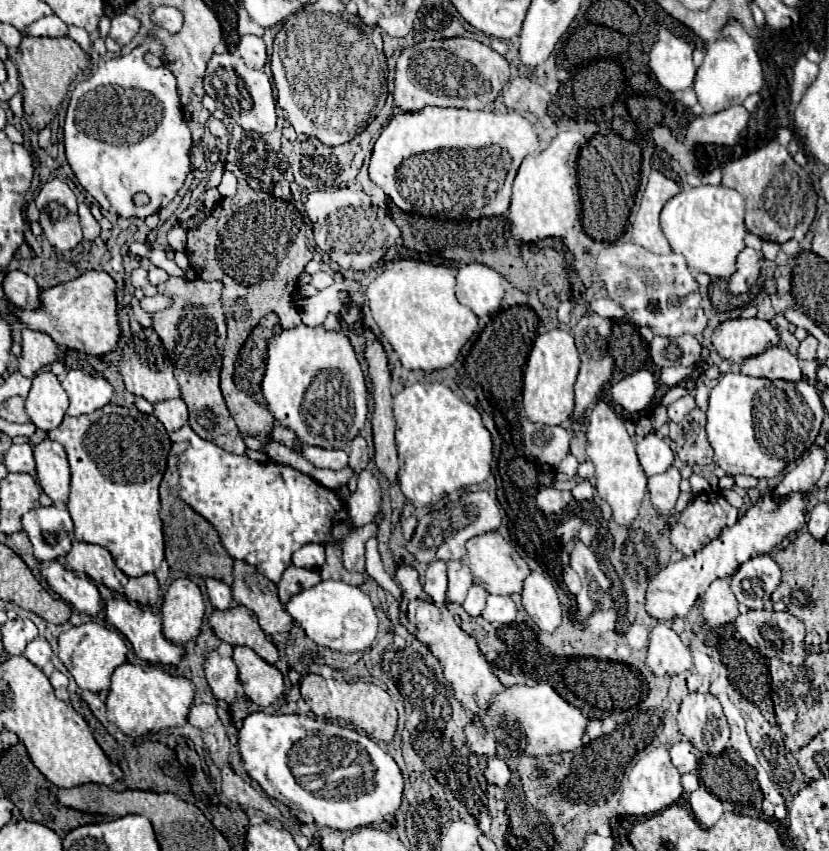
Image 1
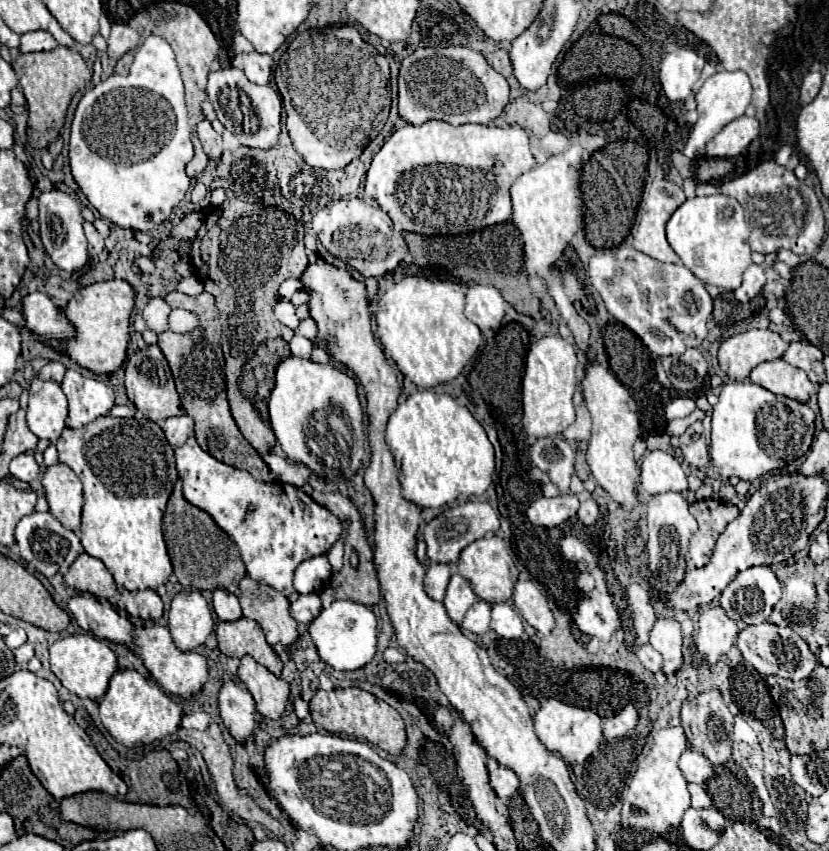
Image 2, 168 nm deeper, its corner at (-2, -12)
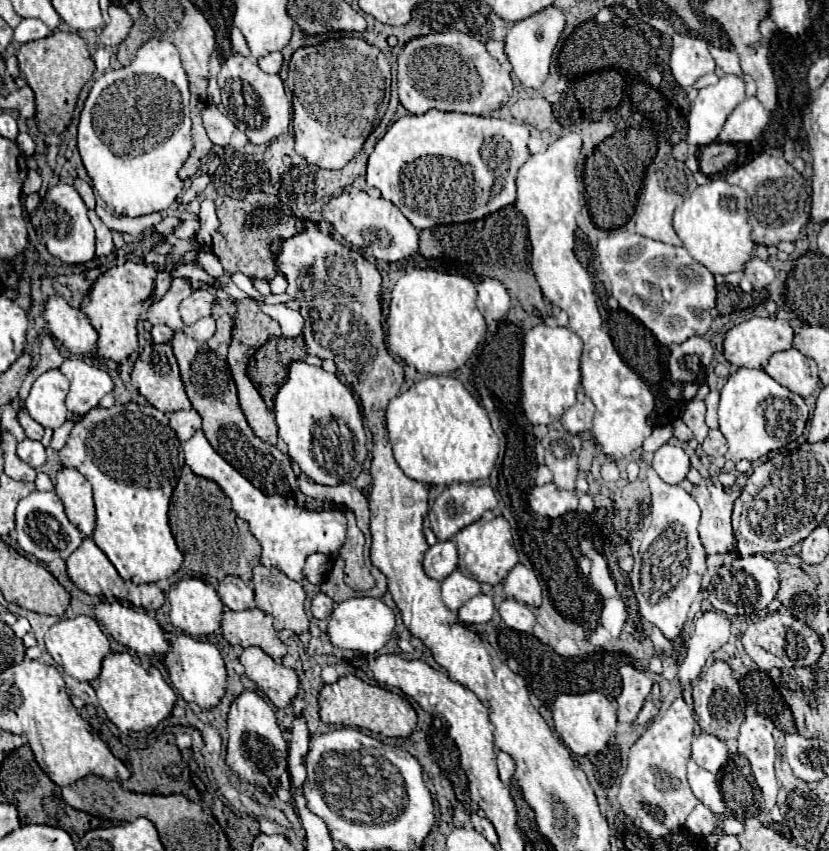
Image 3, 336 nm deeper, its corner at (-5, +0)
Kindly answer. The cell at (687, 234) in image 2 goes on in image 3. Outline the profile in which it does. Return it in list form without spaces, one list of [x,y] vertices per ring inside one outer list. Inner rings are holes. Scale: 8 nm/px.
[[[722,175],[712,178],[705,186],[697,186],[683,200],[675,210],[673,228],[689,254],[713,274],[725,276],[729,272],[741,272],[743,264],[751,260],[753,240],[747,220],[745,192],[739,186],[729,184]]]

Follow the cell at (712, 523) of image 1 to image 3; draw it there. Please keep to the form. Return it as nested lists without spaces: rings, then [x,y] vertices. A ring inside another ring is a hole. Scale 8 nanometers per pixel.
[[[701,480],[691,496],[701,508],[699,536],[707,554],[725,554],[733,550],[735,538],[731,530],[731,510],[735,494],[713,486],[709,480]]]

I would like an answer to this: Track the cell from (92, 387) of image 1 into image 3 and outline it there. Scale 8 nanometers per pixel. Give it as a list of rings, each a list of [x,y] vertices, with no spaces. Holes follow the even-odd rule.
[[[67,358],[59,370],[71,382],[71,390],[67,394],[69,416],[85,416],[99,404],[105,394],[113,392],[115,388],[111,376],[105,370],[91,366],[79,358]]]

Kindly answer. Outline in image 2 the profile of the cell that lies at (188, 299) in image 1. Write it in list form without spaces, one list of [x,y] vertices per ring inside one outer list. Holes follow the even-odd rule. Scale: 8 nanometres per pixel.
[[[172,292],[172,294],[166,296],[166,302],[172,308],[184,308],[184,310],[196,312],[200,316],[200,328],[196,328],[190,334],[174,334],[174,332],[162,332],[162,334],[158,334],[158,346],[160,346],[160,350],[164,352],[164,356],[166,356],[168,364],[170,364],[170,370],[172,370],[172,376],[174,376],[174,382],[176,382],[176,390],[180,394],[180,402],[182,402],[186,414],[190,418],[194,418],[194,422],[196,422],[196,440],[198,440],[200,448],[204,452],[208,452],[210,456],[214,456],[216,460],[224,462],[224,464],[230,464],[230,466],[234,466],[238,470],[246,470],[256,480],[274,482],[274,476],[272,476],[268,464],[248,444],[248,440],[242,436],[242,432],[238,430],[238,426],[236,426],[236,422],[234,422],[234,418],[230,414],[230,406],[228,406],[228,398],[226,398],[224,356],[222,356],[222,348],[220,348],[222,328],[220,328],[220,320],[218,320],[218,308],[214,306],[214,296],[212,294],[206,294],[206,292],[202,292],[198,296],[186,296],[182,292]]]

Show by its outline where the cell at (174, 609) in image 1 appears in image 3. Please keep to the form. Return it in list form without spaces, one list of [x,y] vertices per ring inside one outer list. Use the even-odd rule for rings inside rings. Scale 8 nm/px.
[[[183,578],[169,592],[171,622],[191,636],[205,636],[219,628],[223,602],[215,588],[199,578]]]

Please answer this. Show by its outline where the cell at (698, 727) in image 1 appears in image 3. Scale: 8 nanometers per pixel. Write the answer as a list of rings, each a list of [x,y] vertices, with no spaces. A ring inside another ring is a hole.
[[[717,660],[697,684],[693,684],[693,706],[697,714],[697,722],[703,732],[713,734],[721,740],[737,738],[739,736],[739,726],[743,722],[743,712],[745,712],[745,696],[739,690],[737,680],[731,676],[731,668]]]

